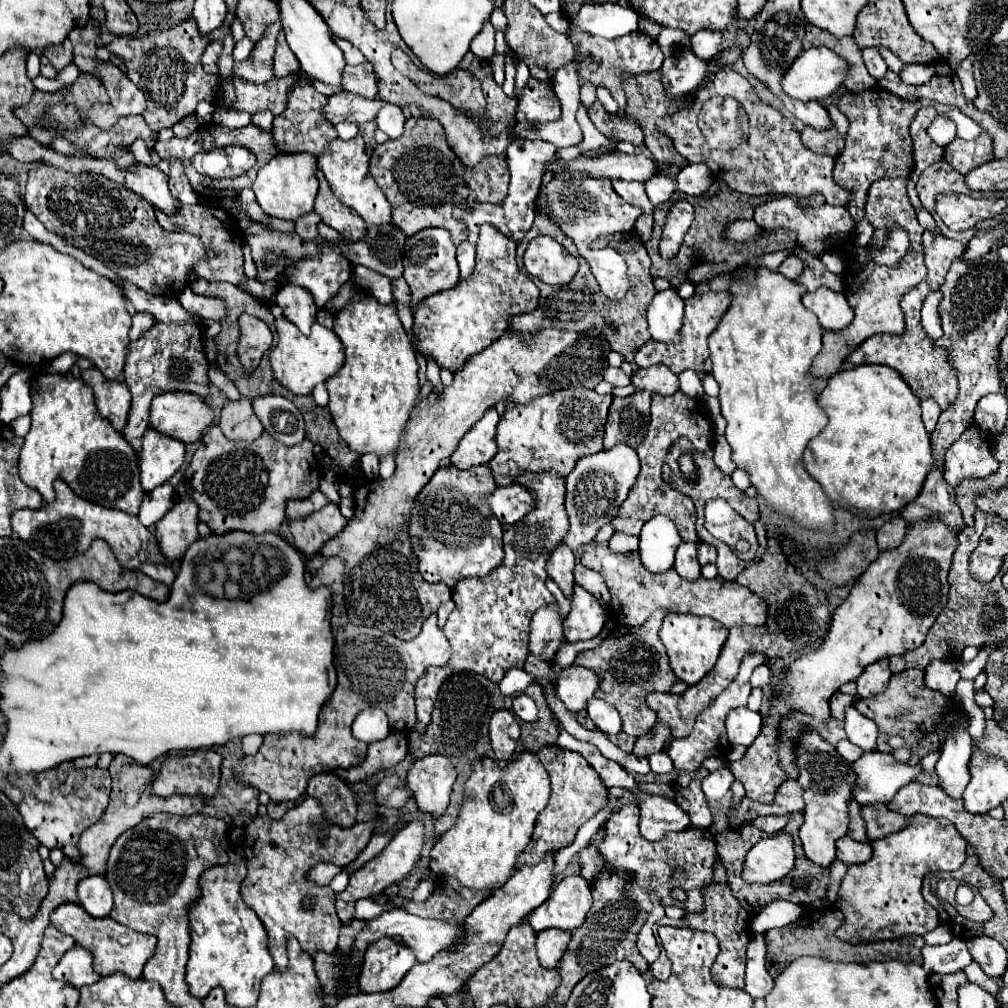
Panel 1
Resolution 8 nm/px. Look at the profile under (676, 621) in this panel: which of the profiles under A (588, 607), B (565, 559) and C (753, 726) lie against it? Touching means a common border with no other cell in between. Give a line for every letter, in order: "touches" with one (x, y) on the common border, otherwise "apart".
A: apart
B: apart
C: apart

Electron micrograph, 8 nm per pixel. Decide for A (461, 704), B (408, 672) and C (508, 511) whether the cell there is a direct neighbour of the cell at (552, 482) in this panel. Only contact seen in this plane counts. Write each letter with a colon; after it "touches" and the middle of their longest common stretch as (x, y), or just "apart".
A: touches (440, 686)
B: touches (425, 671)
C: touches (534, 502)

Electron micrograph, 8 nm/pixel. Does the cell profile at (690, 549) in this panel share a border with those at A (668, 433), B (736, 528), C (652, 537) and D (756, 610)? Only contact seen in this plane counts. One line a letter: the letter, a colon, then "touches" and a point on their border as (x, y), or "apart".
A: touches (690, 540)
B: apart
C: touches (675, 553)
D: touches (683, 577)

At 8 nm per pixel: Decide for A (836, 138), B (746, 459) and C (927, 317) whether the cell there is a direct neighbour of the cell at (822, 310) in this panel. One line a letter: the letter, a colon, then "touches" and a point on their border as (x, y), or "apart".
A: apart
B: touches (811, 311)
C: apart

